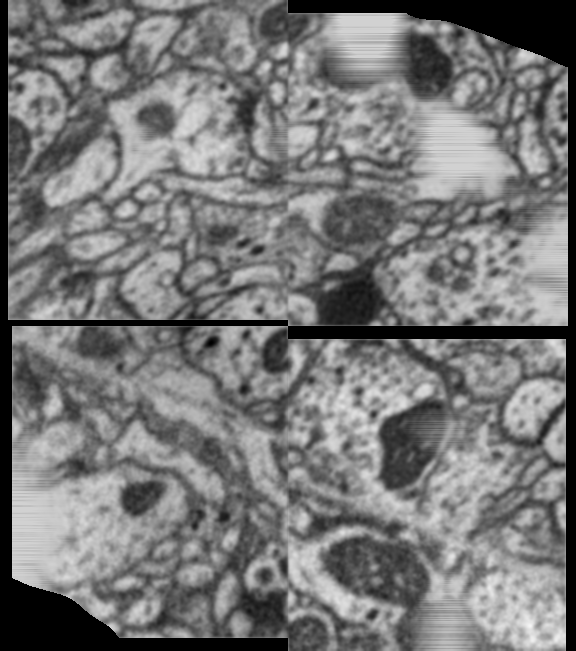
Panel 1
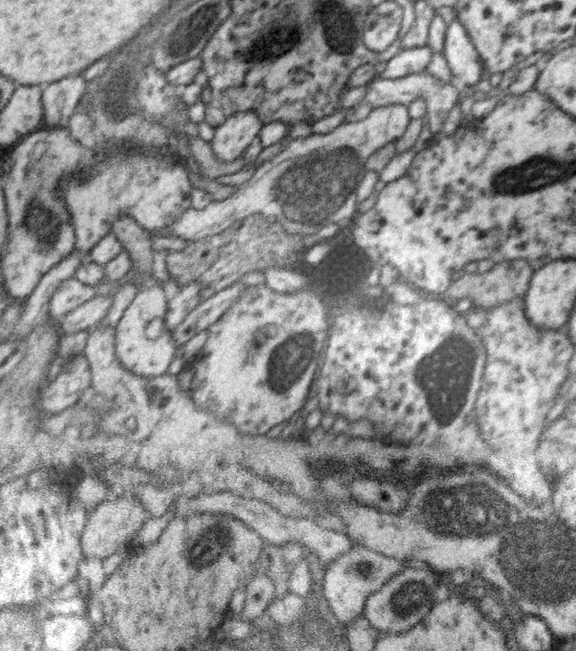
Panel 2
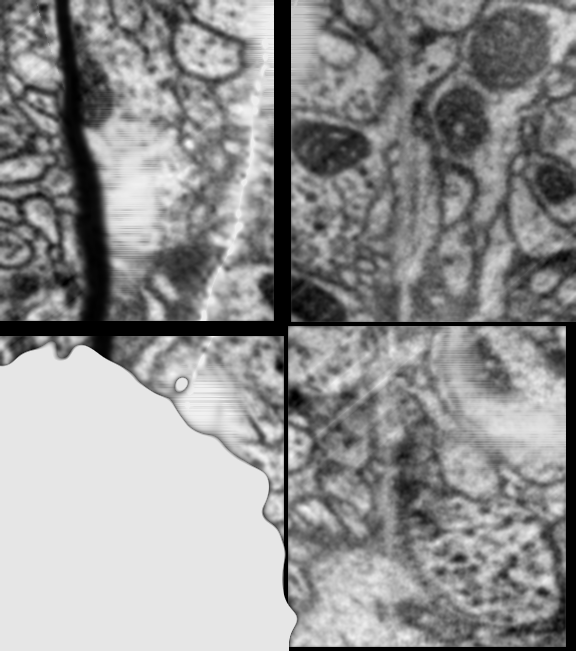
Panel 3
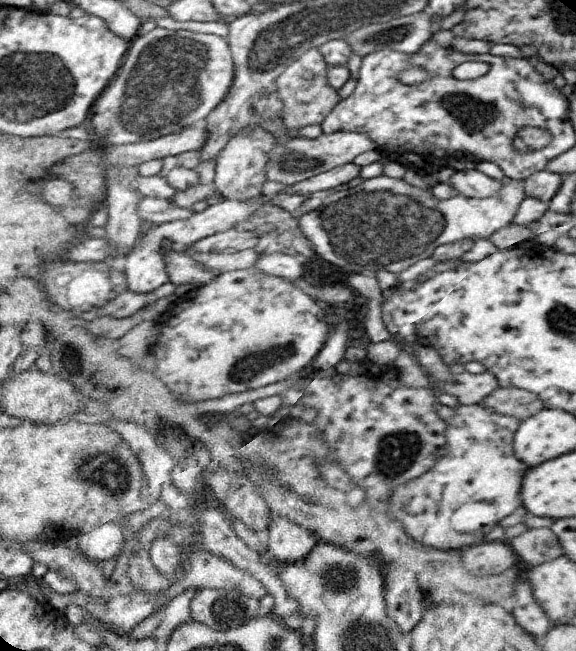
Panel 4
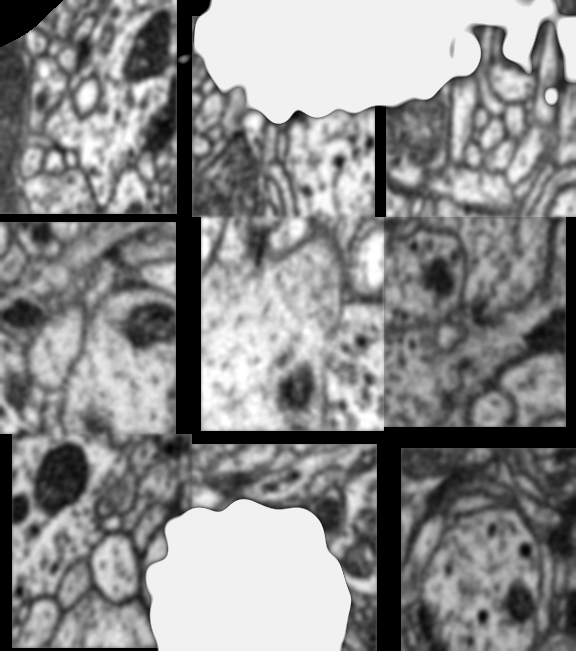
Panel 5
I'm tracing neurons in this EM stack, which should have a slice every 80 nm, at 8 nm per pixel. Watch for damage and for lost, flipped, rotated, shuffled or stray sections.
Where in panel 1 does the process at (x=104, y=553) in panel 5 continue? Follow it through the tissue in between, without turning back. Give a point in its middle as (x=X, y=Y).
(x=525, y=413)

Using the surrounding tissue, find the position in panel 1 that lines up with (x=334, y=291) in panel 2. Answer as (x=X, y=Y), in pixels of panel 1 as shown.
(x=335, y=321)

